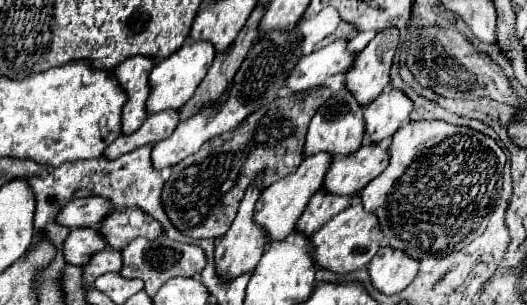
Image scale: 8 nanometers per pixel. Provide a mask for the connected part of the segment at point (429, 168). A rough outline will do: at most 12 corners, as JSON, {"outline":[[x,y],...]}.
{"outline":[[403,125],[361,191],[389,247],[447,257],[483,235],[505,153]]}

